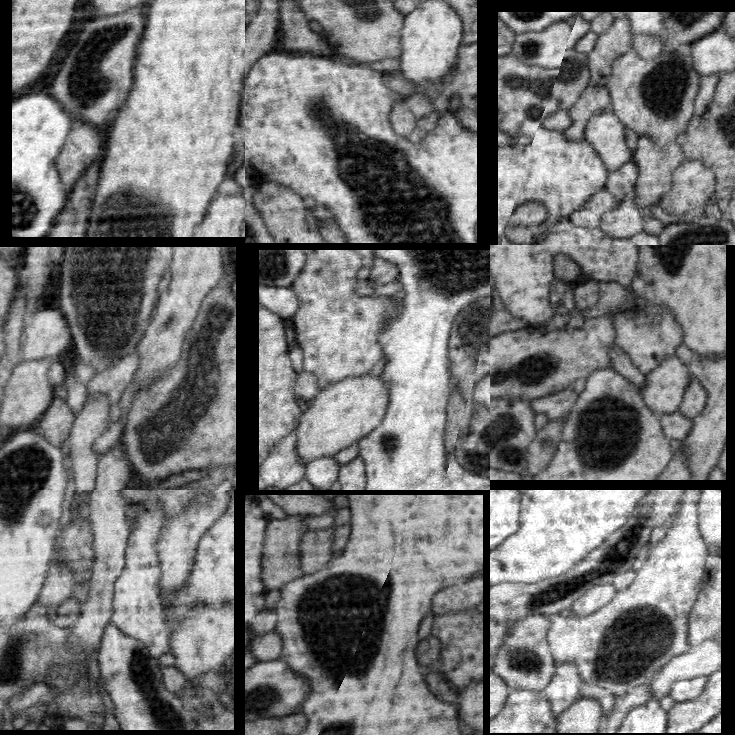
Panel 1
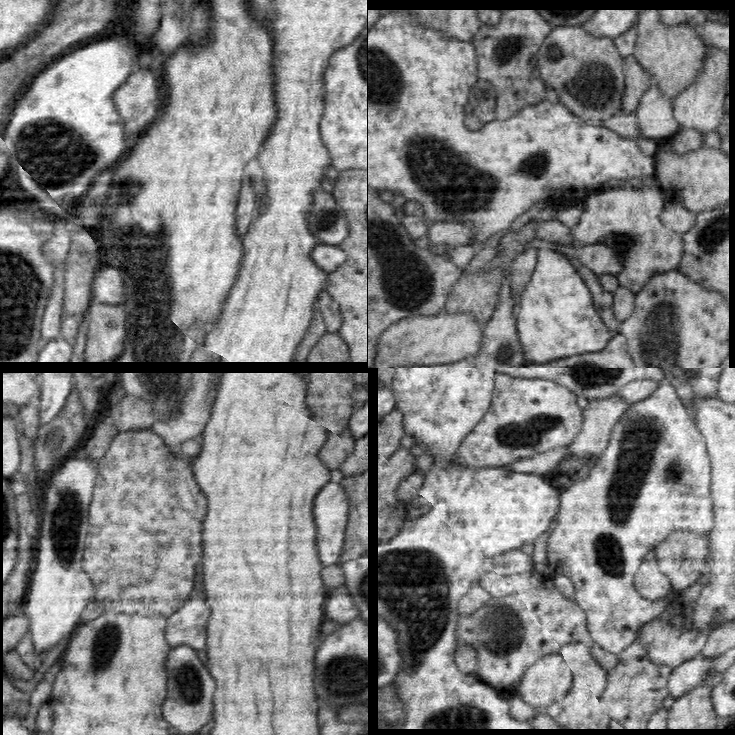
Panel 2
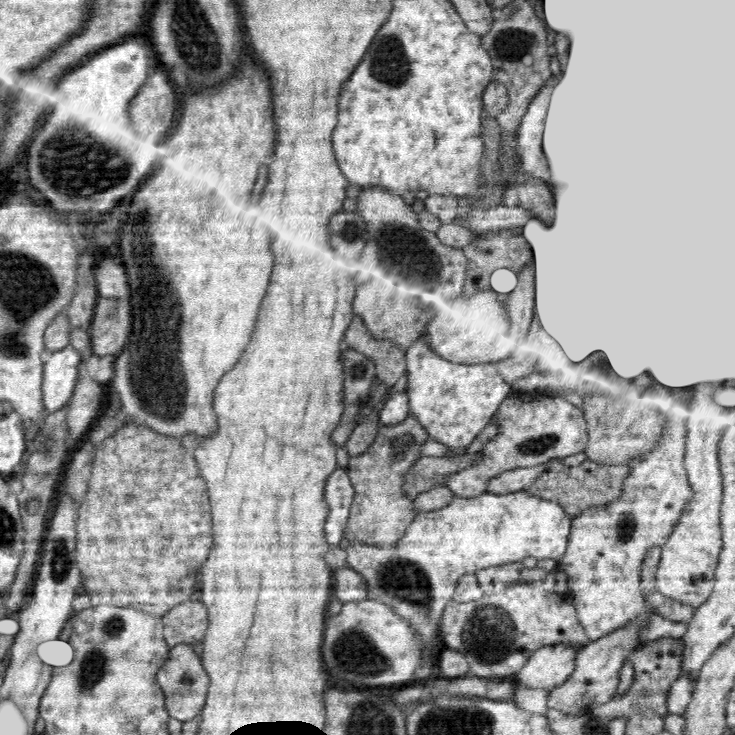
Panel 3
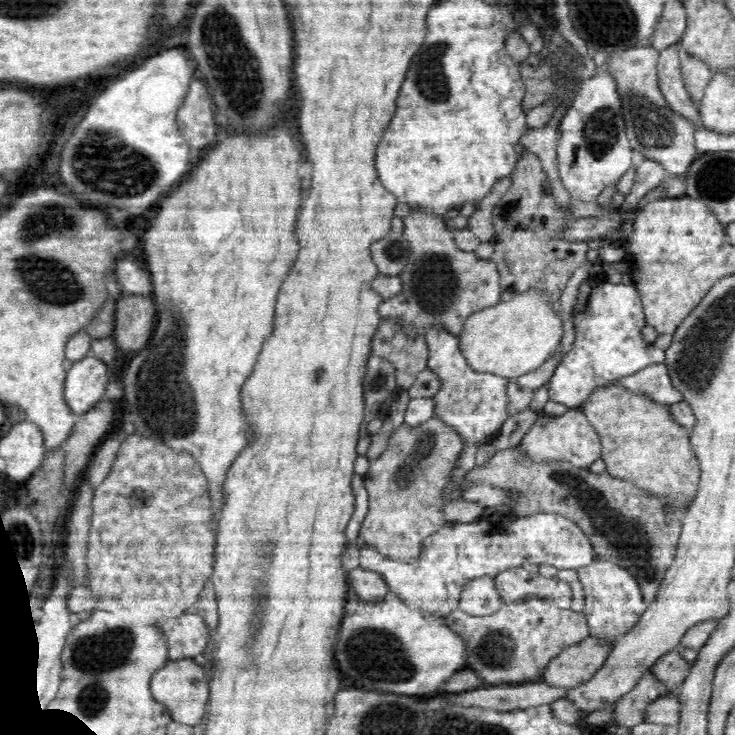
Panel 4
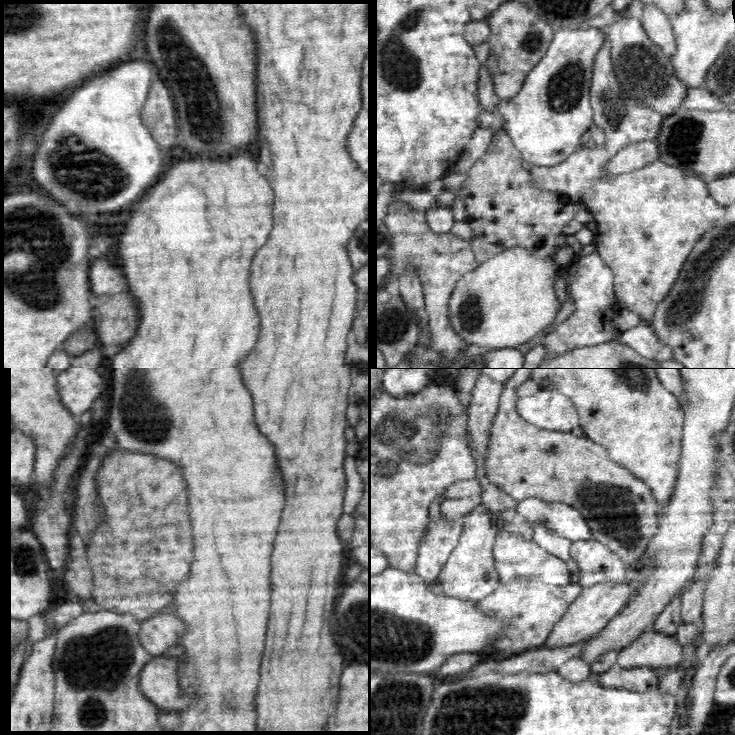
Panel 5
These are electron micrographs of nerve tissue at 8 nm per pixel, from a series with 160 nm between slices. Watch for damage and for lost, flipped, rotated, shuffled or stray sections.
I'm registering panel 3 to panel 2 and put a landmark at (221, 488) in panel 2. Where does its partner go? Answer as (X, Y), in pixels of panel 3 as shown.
(218, 478)

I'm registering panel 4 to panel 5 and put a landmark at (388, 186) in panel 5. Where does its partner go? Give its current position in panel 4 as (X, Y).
(422, 202)

